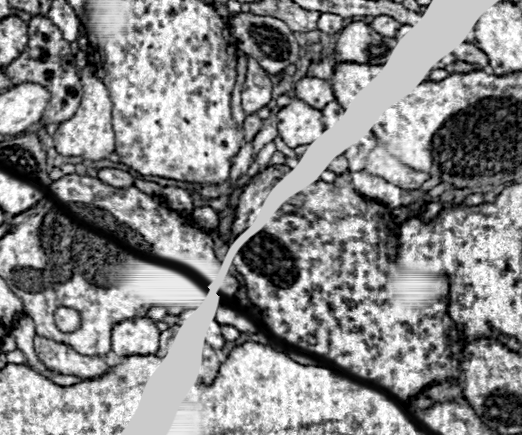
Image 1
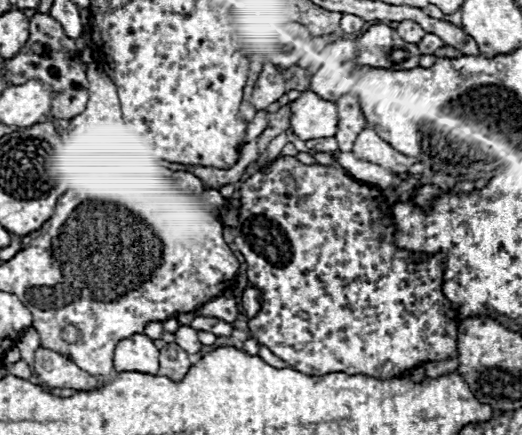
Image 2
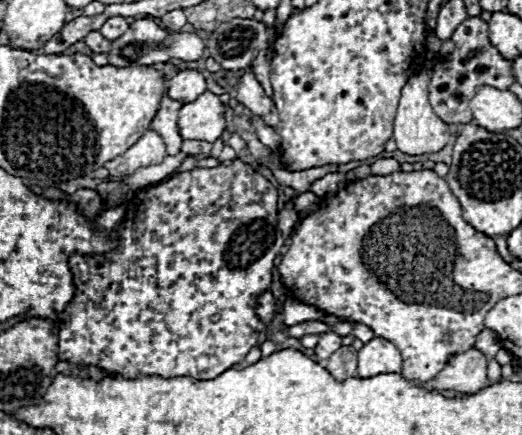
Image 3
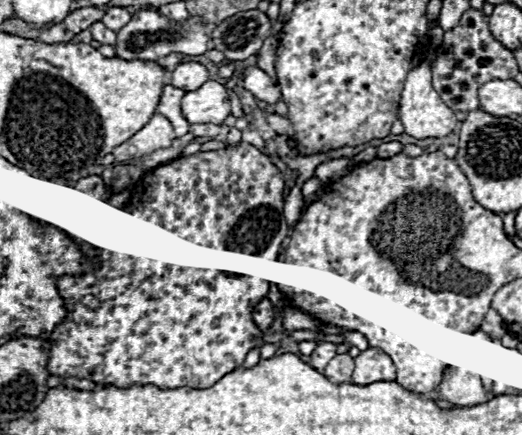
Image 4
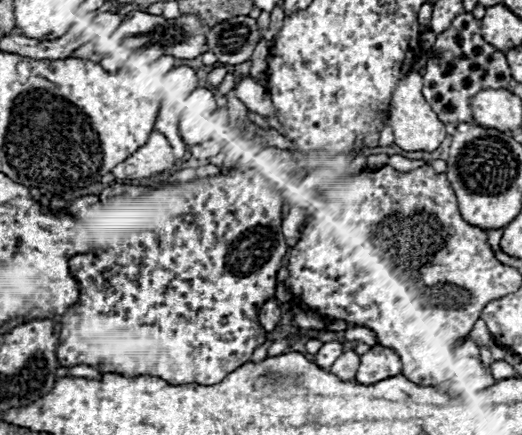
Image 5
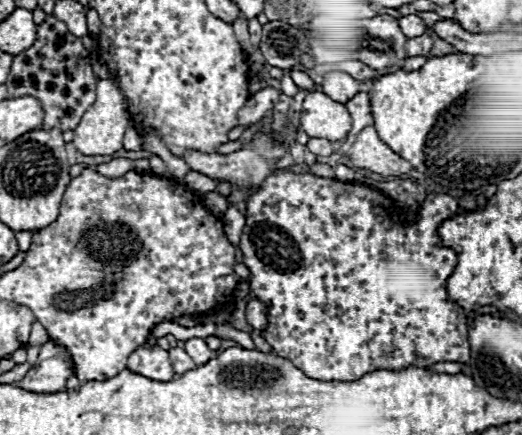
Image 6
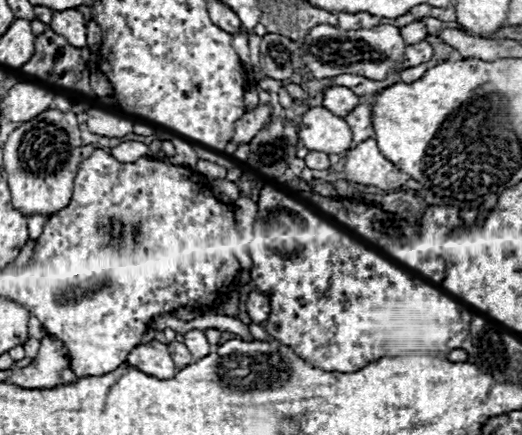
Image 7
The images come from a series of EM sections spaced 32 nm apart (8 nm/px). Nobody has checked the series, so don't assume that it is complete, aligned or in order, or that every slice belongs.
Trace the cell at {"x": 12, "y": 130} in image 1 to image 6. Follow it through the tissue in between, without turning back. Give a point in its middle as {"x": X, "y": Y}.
{"x": 17, "y": 116}

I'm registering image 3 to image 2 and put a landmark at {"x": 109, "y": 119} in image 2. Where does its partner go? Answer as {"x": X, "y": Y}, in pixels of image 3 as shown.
{"x": 408, "y": 122}

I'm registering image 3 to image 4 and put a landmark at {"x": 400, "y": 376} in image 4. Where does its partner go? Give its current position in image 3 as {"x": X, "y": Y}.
{"x": 404, "y": 366}

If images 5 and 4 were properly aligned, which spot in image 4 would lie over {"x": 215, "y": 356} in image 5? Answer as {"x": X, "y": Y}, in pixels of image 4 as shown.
{"x": 208, "y": 359}

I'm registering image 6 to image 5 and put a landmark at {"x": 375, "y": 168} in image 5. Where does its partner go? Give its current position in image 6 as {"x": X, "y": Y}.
{"x": 142, "y": 172}

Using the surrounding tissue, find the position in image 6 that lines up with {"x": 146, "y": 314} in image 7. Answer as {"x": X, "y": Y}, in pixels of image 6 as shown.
{"x": 148, "y": 320}

